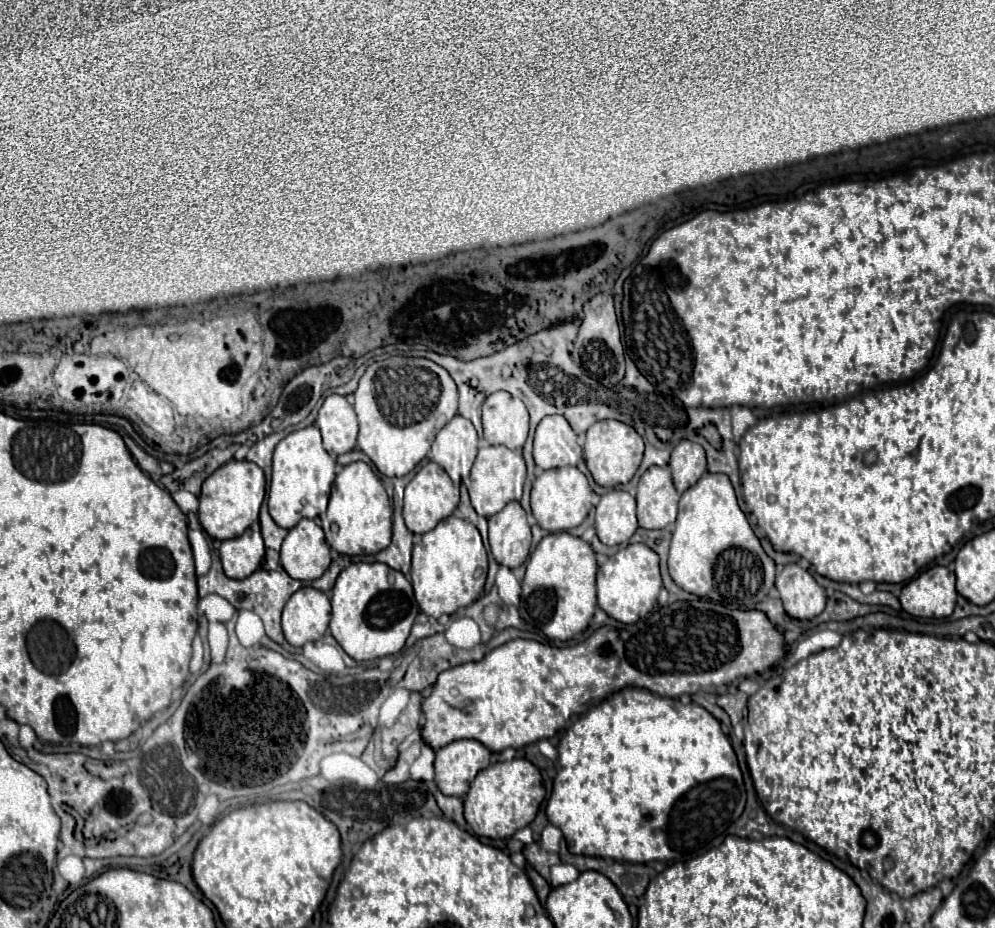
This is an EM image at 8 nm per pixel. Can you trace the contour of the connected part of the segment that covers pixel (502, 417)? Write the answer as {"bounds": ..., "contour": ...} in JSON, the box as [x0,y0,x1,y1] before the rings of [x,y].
{"bounds":[483,392,529,450],"contour":[[[493,392],[483,402],[483,436],[489,444],[503,444],[511,450],[523,448],[529,432],[529,412],[521,398],[511,396],[509,392]]]}

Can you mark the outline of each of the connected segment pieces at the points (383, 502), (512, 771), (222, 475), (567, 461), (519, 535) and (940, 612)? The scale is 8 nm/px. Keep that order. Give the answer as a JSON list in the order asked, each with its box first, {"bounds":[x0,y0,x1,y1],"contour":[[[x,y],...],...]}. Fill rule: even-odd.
[{"bounds":[323,462,393,556],"contour":[[[353,462],[343,466],[343,470],[337,474],[331,498],[327,506],[327,518],[323,518],[323,530],[327,544],[345,556],[367,556],[377,554],[385,550],[391,544],[391,516],[393,508],[387,498],[387,492],[381,484],[381,480],[373,474],[371,466],[365,462]],[[331,524],[339,526],[339,532],[331,532]]]},{"bounds":[463,758,545,840],"contour":[[[515,758],[511,762],[495,762],[481,770],[481,774],[471,782],[471,788],[463,798],[465,820],[477,836],[493,840],[507,838],[535,820],[543,798],[545,788],[541,784],[541,774],[529,760]]]},{"bounds":[199,460,265,540],"contour":[[[231,460],[217,468],[205,482],[199,496],[199,522],[215,540],[231,540],[241,536],[253,522],[259,520],[259,508],[265,498],[263,470],[249,460]]]},{"bounds":[533,416,579,470],"contour":[[[545,416],[539,422],[533,440],[533,458],[539,468],[551,470],[573,466],[577,464],[579,454],[577,434],[563,416]]]},{"bounds":[489,502,531,568],"contour":[[[509,502],[501,512],[489,516],[489,546],[497,564],[519,568],[531,548],[531,526],[519,502]]]},{"bounds":[899,566,957,618],"contour":[[[933,566],[903,586],[899,602],[911,616],[949,618],[957,602],[955,574],[945,566]]]}]

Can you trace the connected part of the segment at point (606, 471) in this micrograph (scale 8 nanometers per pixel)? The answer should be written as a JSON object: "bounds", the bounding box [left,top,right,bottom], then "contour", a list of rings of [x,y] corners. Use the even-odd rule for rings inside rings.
{"bounds":[583,420,643,488],"contour":[[[619,420],[595,422],[587,430],[587,438],[585,438],[585,446],[583,446],[583,458],[587,462],[587,468],[593,476],[593,480],[599,486],[613,488],[613,486],[619,486],[619,484],[627,484],[641,464],[643,438],[637,434],[637,430],[633,426],[623,424]]]}

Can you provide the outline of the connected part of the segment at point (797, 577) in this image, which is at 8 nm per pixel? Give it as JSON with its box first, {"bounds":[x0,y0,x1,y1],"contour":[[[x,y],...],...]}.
{"bounds":[775,564,825,620],"contour":[[[787,564],[775,582],[785,612],[797,620],[811,620],[825,610],[825,588],[799,564]]]}

